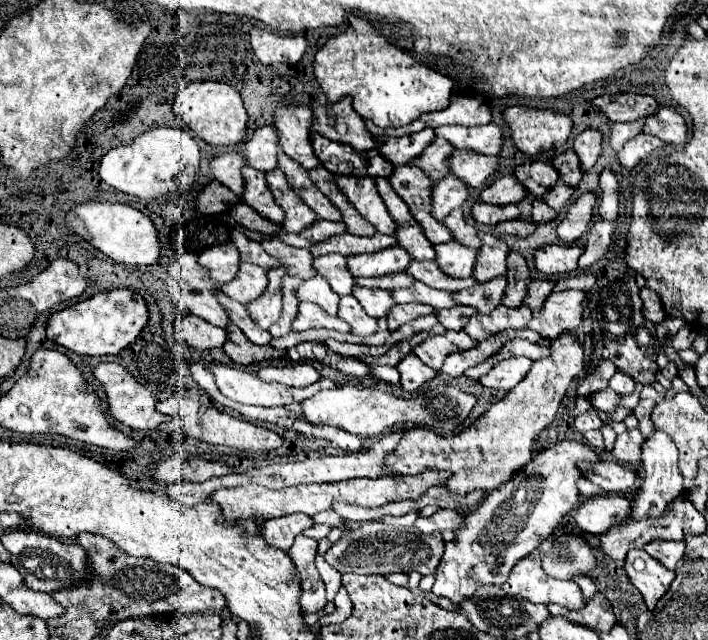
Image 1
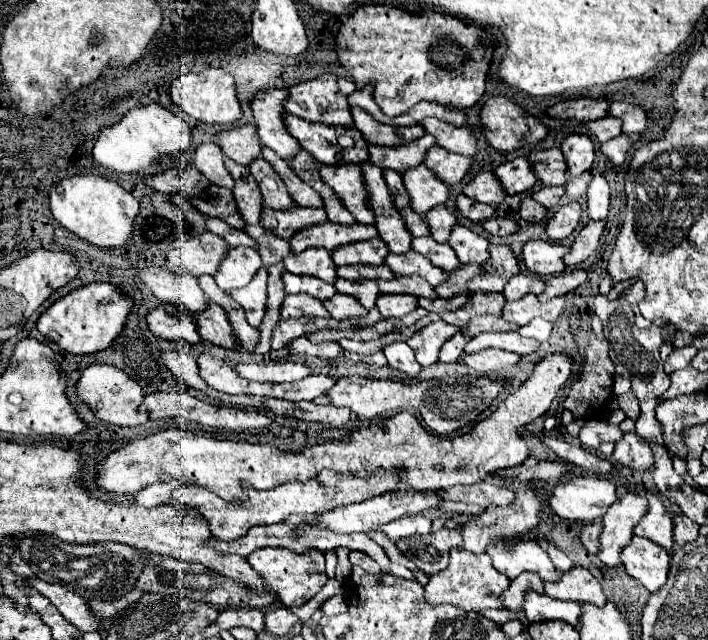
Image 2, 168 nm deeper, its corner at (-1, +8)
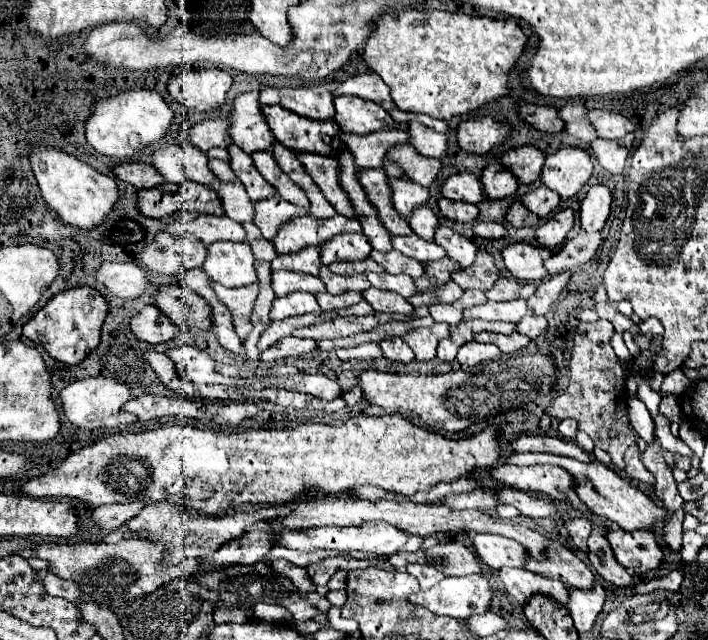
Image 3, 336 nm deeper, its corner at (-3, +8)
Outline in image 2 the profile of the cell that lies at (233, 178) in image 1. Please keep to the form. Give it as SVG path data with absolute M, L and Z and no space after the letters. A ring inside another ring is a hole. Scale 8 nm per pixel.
M202 143L194 155L190 157L190 163L214 185L230 189L234 179L228 175L224 167L224 153L216 143Z

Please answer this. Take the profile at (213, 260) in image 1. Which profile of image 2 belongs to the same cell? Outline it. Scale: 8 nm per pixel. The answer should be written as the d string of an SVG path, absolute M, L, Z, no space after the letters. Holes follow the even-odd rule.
M202 233L192 239L176 239L166 251L166 269L172 273L190 273L190 275L214 275L216 267L224 259L228 245L224 239Z

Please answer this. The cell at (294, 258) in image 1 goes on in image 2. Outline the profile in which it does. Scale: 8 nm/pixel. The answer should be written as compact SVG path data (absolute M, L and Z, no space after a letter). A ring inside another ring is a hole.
M246 225L244 231L256 239L256 245L258 245L258 253L262 257L262 263L264 265L270 265L270 263L280 263L286 255L290 255L290 245L288 241L264 231L262 225Z

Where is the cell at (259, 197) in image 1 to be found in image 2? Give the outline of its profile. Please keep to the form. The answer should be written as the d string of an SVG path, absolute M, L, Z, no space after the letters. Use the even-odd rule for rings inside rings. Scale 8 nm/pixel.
M226 159L224 165L234 179L232 193L234 193L234 201L236 201L236 207L244 223L258 223L260 209L262 209L262 197L260 197L260 189L256 187L256 181L252 179L248 167L232 163L232 159Z

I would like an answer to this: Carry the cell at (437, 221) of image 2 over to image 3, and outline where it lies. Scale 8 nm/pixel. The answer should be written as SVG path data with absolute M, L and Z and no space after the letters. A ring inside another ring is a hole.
M428 205L416 207L414 215L410 215L410 227L412 227L412 231L416 235L420 235L422 239L426 239L426 241L434 239L434 231L436 231L438 223L440 223L438 215Z

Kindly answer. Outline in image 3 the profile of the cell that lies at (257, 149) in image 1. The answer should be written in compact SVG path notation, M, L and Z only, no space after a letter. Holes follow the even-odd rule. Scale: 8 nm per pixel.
M204 119L192 125L188 131L184 131L184 135L176 135L176 141L192 143L208 157L230 161L228 129L230 129L230 121L226 119Z

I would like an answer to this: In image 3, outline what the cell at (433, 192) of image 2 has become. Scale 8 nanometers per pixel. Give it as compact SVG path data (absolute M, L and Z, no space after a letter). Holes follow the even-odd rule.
M384 163L388 181L392 185L392 205L394 209L402 215L402 217L410 217L410 213L420 207L426 205L430 199L430 191L422 185L418 185L416 181L408 179L402 171L402 167L398 167L398 163Z

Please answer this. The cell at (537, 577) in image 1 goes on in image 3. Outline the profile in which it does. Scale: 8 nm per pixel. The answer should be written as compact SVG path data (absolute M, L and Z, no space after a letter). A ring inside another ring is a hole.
M478 533L472 537L474 549L478 557L490 567L490 569L502 569L502 567L524 567L528 559L528 551L514 539L492 535L492 533Z

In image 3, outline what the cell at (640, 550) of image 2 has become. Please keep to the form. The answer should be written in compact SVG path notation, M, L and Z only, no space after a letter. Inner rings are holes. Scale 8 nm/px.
M614 529L608 531L608 541L612 545L612 551L618 559L620 565L624 565L626 569L632 569L636 575L644 575L648 571L656 571L662 565L664 559L664 551L656 539L656 535L652 531L622 531L622 529Z

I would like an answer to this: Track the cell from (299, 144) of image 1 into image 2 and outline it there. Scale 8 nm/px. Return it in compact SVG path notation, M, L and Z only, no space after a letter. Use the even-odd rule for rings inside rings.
M270 89L270 91L258 91L250 103L252 115L256 121L256 133L264 147L270 147L280 155L284 161L288 161L292 155L300 151L298 141L286 131L282 123L286 91L284 89Z

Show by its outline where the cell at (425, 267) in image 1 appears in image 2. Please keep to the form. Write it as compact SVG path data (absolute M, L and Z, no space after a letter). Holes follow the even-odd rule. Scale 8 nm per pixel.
M408 251L402 255L388 253L384 259L384 265L388 265L390 271L396 275L420 275L420 277L428 279L428 283L432 283L432 287L436 287L448 279L444 269L434 267L428 259L424 259L424 255L420 255L416 251Z

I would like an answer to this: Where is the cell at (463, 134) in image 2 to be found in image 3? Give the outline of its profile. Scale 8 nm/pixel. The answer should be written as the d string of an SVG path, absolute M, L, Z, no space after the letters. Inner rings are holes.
M410 123L410 143L428 157L446 157L448 153L446 133L438 133L422 123Z

